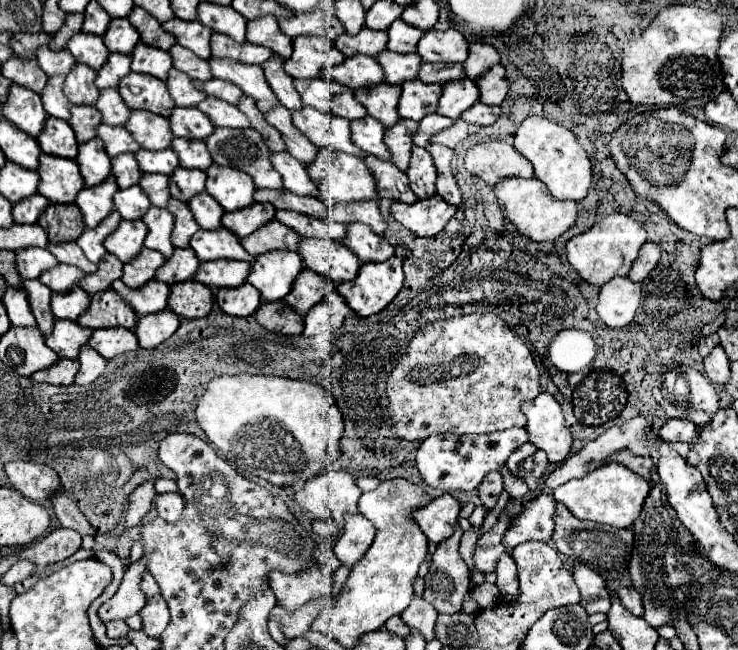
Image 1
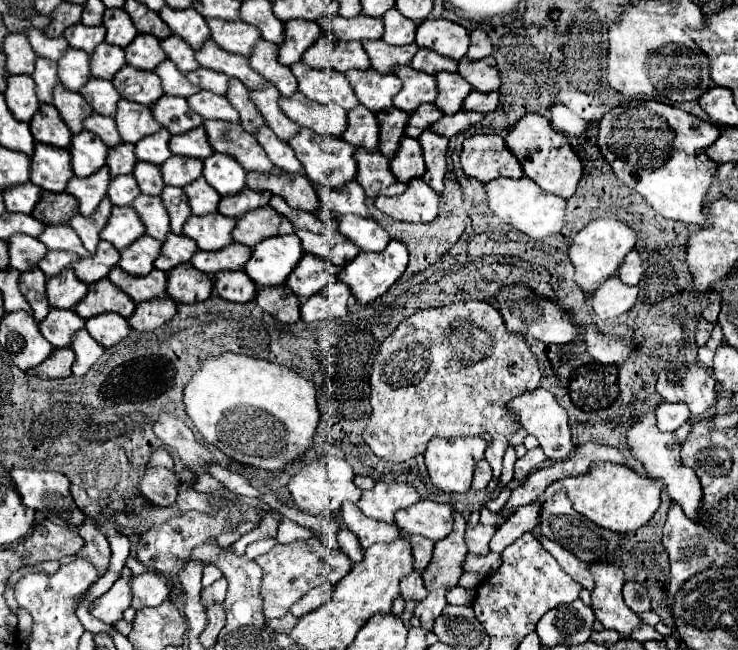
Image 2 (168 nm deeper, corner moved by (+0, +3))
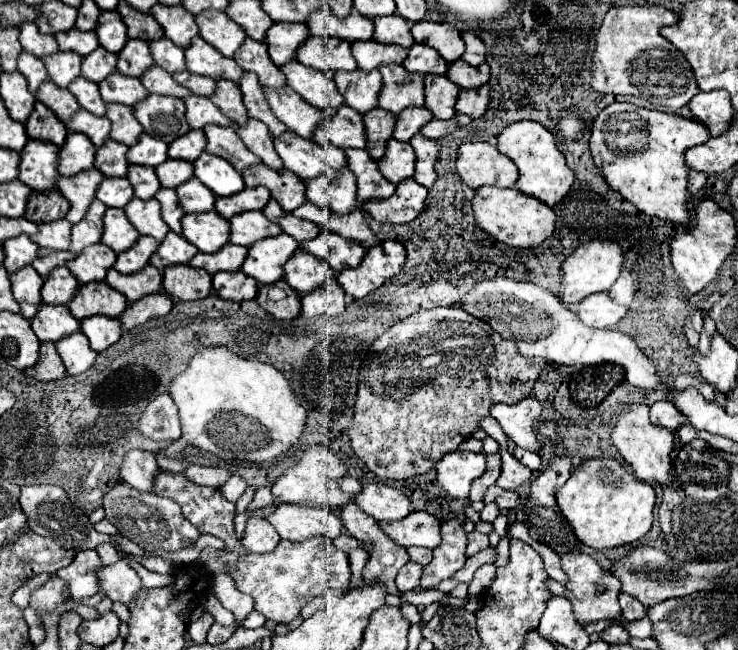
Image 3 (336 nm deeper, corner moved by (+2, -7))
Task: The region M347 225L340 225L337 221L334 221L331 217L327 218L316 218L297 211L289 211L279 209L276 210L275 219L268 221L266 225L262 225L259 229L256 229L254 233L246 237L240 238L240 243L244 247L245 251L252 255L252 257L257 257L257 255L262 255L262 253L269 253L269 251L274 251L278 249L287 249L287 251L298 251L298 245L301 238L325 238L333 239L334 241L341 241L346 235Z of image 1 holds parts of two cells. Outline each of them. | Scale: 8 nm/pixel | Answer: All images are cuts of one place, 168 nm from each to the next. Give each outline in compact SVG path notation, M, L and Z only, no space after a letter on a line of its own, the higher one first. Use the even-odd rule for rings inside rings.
M279 209L276 210L275 218L283 225L290 227L290 230L296 231L300 238L325 238L341 241L346 235L347 225L340 225L331 217L316 218L297 211Z
M276 218L256 229L254 233L240 238L245 251L255 258L262 253L278 249L298 251L300 241L300 235L296 231L290 230L290 227L283 225Z

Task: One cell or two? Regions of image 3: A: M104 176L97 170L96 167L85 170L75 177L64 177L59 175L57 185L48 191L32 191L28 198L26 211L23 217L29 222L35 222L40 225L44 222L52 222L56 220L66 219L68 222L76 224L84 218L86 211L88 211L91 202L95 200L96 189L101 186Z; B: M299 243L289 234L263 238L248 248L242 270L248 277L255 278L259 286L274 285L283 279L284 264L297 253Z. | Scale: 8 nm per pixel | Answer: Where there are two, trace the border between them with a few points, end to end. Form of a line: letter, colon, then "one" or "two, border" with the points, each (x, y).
A: two, border (56, 185), (69, 204), (69, 208), (64, 216), (65, 218)
B: one

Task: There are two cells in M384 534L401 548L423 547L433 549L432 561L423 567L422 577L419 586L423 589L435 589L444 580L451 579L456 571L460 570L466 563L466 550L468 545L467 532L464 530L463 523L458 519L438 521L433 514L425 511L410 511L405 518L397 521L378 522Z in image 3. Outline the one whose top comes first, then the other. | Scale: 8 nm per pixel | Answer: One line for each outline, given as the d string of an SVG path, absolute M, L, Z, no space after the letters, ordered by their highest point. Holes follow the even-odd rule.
M410 511L397 521L378 522L384 534L401 548L423 547L434 549L442 542L441 521L425 511Z
M458 519L441 521L442 542L433 549L432 561L423 567L419 586L435 589L444 580L451 579L466 563L467 532Z

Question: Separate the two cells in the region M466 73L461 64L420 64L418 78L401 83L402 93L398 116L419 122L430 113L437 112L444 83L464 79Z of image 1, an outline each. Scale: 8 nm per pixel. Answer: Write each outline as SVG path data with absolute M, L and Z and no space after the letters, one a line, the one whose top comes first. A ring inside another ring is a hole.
M423 63L420 64L418 78L423 83L439 83L444 86L448 81L464 79L466 73L464 66L461 64L440 64L440 63Z
M412 79L401 83L402 93L398 105L398 116L419 122L430 113L437 112L443 86L439 83L423 83Z

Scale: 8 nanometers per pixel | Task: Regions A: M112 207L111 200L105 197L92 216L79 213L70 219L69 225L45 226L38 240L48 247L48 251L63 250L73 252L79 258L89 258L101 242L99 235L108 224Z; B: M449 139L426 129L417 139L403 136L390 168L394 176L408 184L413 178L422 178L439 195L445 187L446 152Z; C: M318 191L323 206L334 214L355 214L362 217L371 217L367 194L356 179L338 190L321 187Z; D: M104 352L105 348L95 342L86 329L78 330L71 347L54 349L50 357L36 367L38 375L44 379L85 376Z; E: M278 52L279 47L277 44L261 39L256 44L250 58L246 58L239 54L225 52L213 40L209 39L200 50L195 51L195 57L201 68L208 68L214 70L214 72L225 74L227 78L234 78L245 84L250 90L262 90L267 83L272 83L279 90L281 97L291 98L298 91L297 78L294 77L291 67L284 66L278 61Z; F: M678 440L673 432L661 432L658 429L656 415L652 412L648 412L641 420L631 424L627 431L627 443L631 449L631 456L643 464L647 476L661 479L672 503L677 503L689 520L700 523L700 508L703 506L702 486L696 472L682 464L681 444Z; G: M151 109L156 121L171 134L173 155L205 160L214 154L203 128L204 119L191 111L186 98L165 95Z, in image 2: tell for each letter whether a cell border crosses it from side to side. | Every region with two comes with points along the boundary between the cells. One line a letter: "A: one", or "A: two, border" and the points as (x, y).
A: two, border (69, 225), (79, 240), (90, 255)
B: two, border (417, 139), (425, 164), (425, 171), (421, 177)
C: one
D: two, border (71, 347), (75, 355), (71, 365), (72, 374)
E: two, border (249, 58), (249, 64), (267, 82)
F: one
G: two, border (202, 126), (200, 125), (183, 133), (171, 135)

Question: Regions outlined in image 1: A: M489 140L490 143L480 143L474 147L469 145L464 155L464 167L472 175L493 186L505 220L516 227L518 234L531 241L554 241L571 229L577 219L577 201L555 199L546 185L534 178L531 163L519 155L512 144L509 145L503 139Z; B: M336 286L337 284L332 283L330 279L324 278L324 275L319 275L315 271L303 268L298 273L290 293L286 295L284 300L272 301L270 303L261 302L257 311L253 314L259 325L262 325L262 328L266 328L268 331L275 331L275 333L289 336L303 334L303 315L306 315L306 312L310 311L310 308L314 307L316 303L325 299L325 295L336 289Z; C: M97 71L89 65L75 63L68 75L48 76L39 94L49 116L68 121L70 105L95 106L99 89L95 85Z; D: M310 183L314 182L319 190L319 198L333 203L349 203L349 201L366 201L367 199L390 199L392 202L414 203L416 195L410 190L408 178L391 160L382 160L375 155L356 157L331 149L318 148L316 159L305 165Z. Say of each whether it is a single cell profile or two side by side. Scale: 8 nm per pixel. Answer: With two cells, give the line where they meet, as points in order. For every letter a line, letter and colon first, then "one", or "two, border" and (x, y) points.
A: two, border (533, 176), (529, 178), (516, 176), (503, 178), (493, 186)
B: two, border (282, 300), (292, 307), (302, 316)
C: two, border (65, 76), (62, 89), (70, 104)
D: two, border (363, 158), (362, 161), (374, 181), (374, 192), (378, 198)

